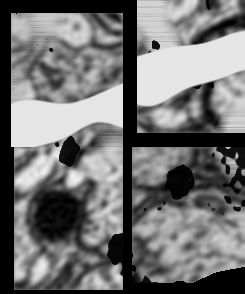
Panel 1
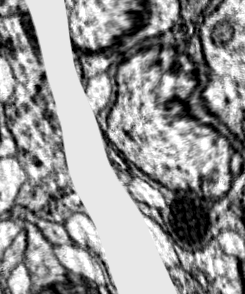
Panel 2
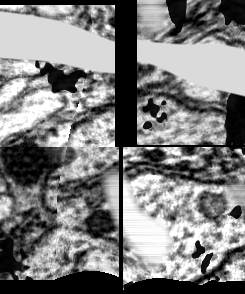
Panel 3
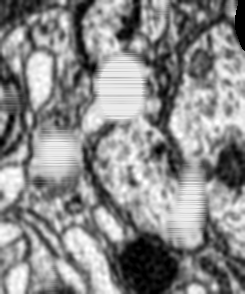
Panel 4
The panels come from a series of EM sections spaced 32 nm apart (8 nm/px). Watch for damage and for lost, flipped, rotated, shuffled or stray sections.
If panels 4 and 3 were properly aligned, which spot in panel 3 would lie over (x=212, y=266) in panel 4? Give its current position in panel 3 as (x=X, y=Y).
(x=30, y=222)

